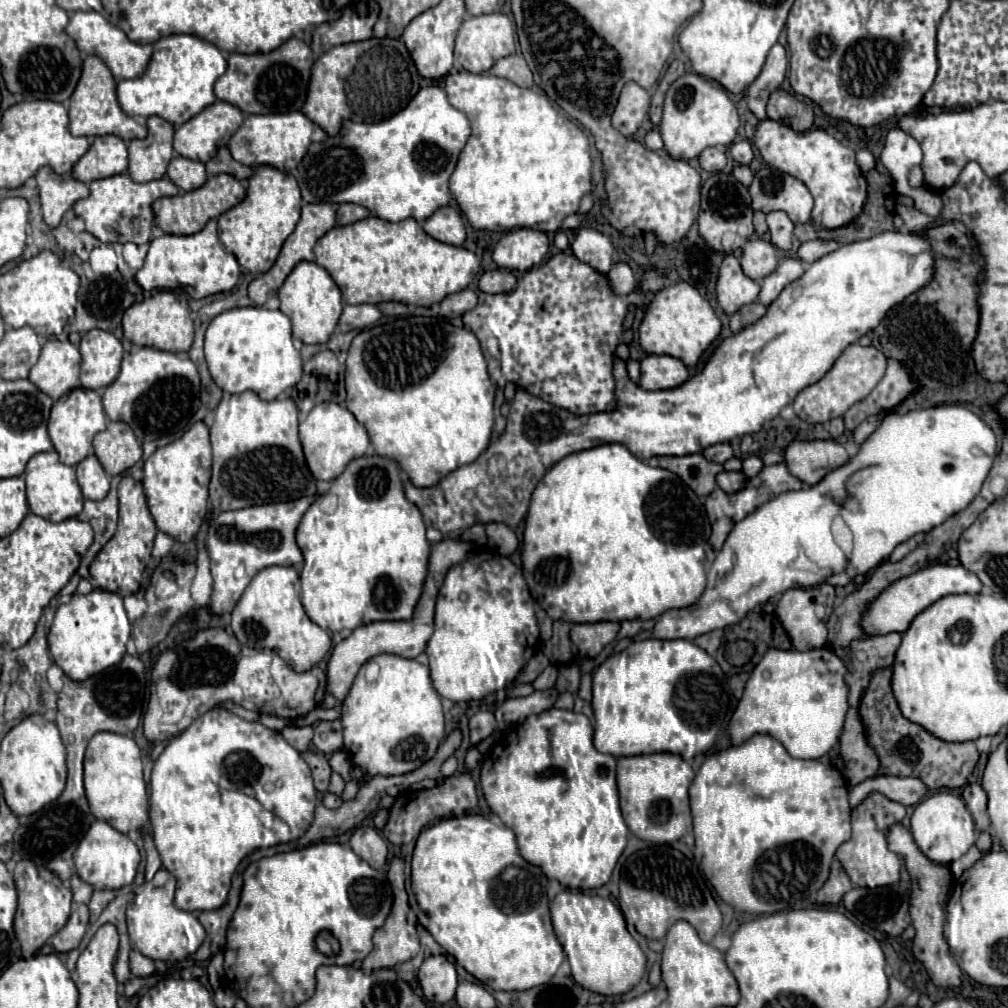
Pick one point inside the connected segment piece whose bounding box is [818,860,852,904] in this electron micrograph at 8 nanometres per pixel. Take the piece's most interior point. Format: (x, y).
(837, 885)

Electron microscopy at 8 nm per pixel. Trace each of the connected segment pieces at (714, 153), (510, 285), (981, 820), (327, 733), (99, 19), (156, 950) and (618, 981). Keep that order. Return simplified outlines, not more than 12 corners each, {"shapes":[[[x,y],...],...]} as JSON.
{"shapes":[[[706,148],[700,166],[706,172],[720,172],[726,166],[724,148]],[[510,270],[480,276],[478,288],[488,294],[508,294],[516,288]],[[968,784],[962,792],[978,832],[990,826],[986,792],[980,784]],[[322,720],[312,744],[324,754],[342,750],[340,720]],[[94,10],[66,26],[82,54],[116,80],[140,76],[152,56]],[[160,868],[126,912],[130,940],[152,960],[180,962],[206,936],[174,908]],[[566,890],[550,914],[572,978],[632,990],[646,956],[612,900]]]}

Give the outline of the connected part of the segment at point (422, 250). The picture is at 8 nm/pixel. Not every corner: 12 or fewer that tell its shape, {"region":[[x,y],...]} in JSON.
{"region":[[412,218],[316,242],[346,304],[432,306],[480,270]]}

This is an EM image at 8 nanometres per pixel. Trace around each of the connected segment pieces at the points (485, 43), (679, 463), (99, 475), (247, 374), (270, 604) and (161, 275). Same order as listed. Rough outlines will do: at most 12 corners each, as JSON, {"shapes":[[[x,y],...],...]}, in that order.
{"shapes":[[[506,14],[466,18],[454,58],[468,72],[488,72],[514,54]],[[702,454],[660,456],[658,466],[678,474],[698,496],[716,488],[724,468]],[[94,454],[76,466],[84,498],[102,500],[108,480]],[[278,292],[208,324],[212,380],[276,400],[302,376]],[[292,566],[260,570],[232,610],[242,646],[274,650],[294,672],[330,636],[300,602]],[[216,220],[150,242],[134,280],[192,298],[228,292],[240,266]]]}

